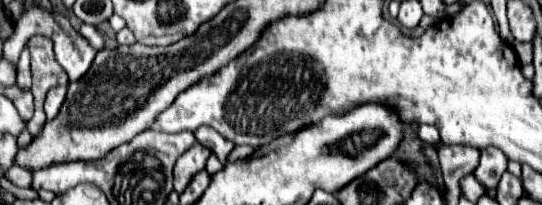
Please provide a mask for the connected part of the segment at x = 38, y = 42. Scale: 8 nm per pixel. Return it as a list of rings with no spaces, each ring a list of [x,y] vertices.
[[[32,37],[28,41],[30,59],[32,59],[32,95],[34,95],[34,117],[30,119],[30,133],[36,135],[38,127],[46,121],[44,115],[44,97],[50,87],[56,85],[68,85],[68,75],[60,67],[60,63],[54,57],[50,39],[44,37]]]

